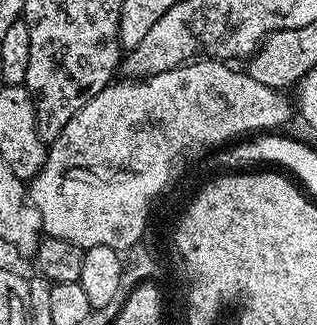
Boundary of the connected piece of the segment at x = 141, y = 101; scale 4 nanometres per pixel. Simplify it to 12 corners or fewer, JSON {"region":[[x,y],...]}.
{"region":[[216,59],[110,83],[28,186],[44,236],[132,249],[200,149],[294,102]]}

